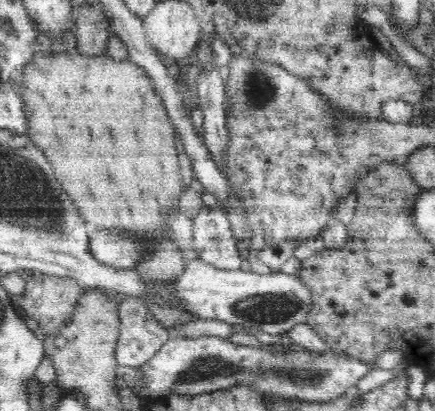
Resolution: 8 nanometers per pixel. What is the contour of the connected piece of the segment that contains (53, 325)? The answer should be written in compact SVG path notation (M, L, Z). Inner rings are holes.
M32 273L34 275L27 281L26 291L20 299L20 309L27 319L32 318L38 323L36 336L40 339L56 336L64 327L64 319L70 313L72 306L78 303L82 295L82 287L76 280L68 277L46 276L45 274Z

